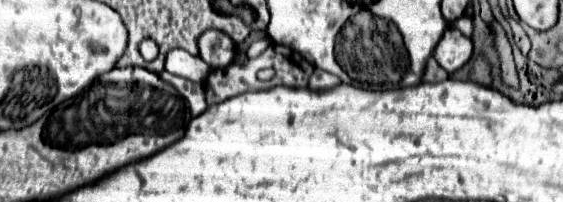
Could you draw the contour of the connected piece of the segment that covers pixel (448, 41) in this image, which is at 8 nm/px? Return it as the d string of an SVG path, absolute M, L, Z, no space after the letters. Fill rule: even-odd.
M446 29L442 39L434 49L434 59L440 67L444 67L450 75L464 67L472 55L472 41L464 37L458 29Z

